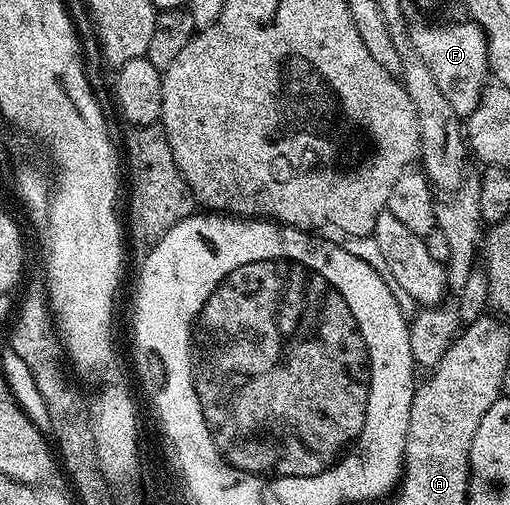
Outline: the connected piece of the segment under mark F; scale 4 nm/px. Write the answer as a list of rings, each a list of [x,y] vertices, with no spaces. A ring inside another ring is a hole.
[[[423,22],[411,27],[412,43],[432,72],[441,93],[448,98],[459,118],[468,118],[480,106],[482,91],[491,75],[486,34],[479,24],[429,24]],[[487,76],[487,77],[486,77]]]

